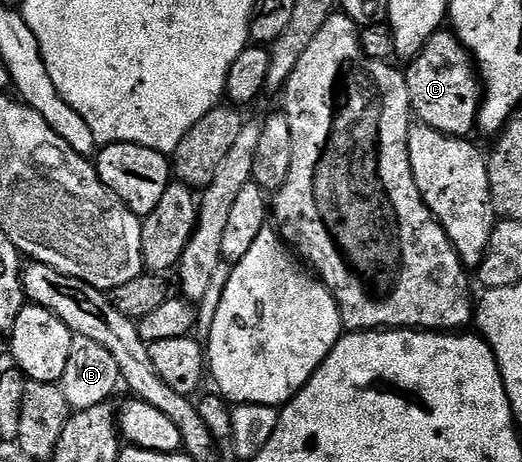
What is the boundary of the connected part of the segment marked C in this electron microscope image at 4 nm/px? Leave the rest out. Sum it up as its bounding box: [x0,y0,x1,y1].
[404,31,482,138]

